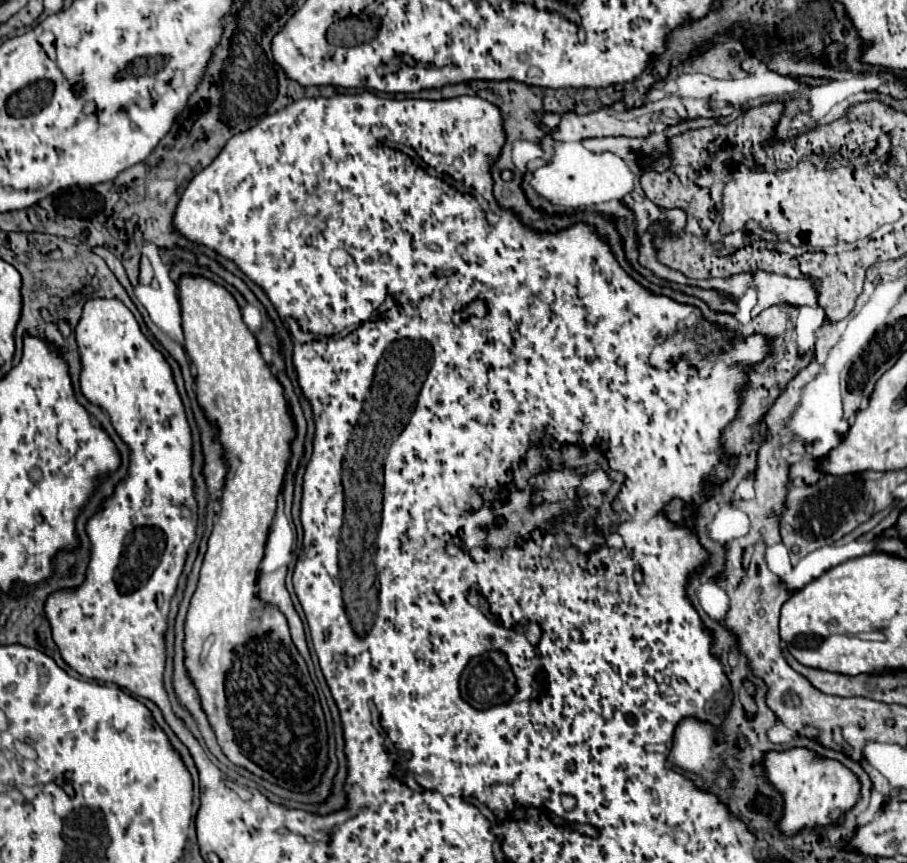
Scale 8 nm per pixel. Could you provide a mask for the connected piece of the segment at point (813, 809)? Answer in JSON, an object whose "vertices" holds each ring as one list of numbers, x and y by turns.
{"vertices":[[791,749,791,751,771,751,765,755,763,759,765,763,765,771,769,781,785,795,785,815,781,819,781,831,785,835,795,835,799,833,803,827,819,827,819,825,831,825,831,823,839,823,843,819,843,815,857,803,859,799,859,779,839,761,833,759,819,759,813,751,809,749]]}

